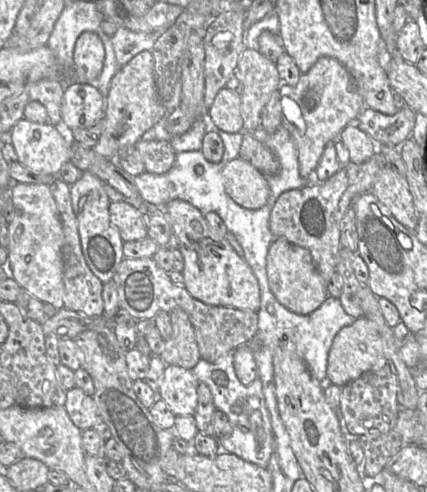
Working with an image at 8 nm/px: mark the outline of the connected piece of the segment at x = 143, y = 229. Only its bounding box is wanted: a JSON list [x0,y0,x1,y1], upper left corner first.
[110,201,148,242]

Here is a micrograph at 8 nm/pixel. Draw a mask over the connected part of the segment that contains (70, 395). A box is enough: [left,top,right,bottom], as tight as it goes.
[64,388,98,431]

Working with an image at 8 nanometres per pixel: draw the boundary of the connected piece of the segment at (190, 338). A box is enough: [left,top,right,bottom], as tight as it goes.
[158,308,201,370]

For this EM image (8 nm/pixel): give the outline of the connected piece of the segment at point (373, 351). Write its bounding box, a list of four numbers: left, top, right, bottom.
[327,317,386,387]

